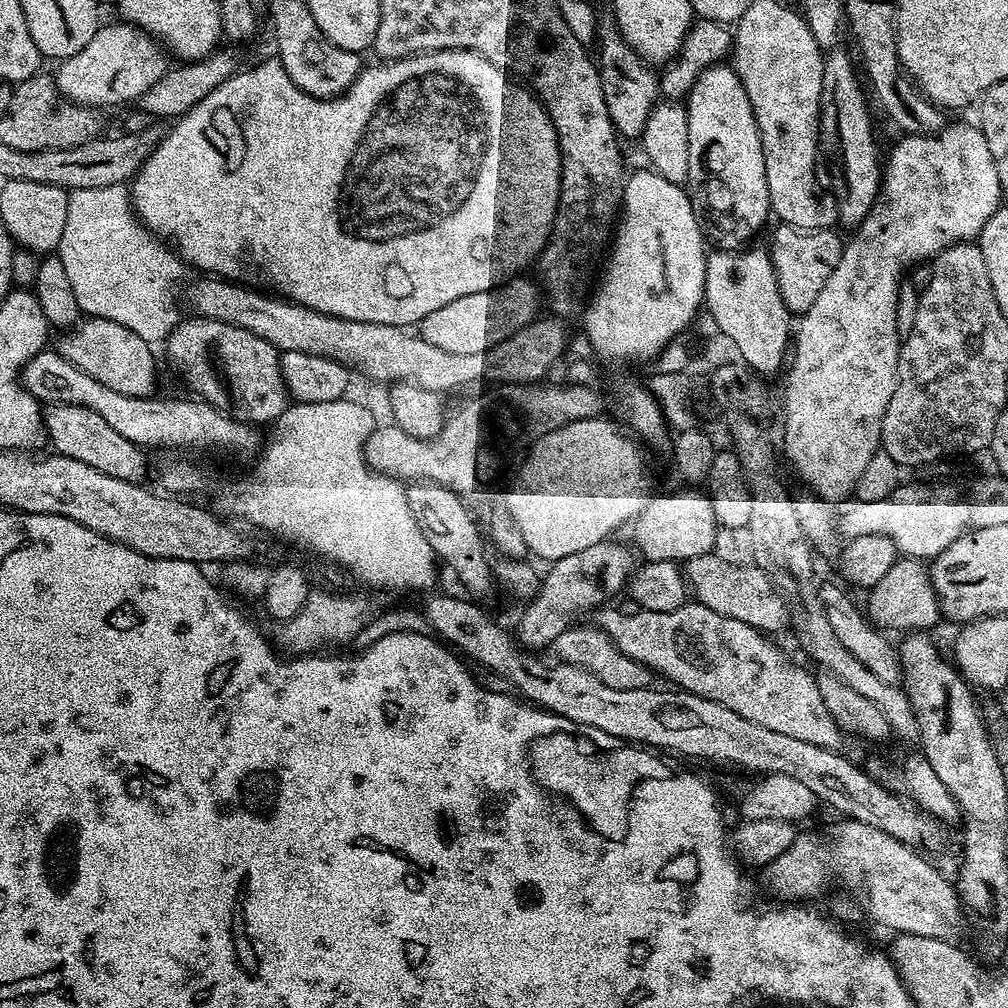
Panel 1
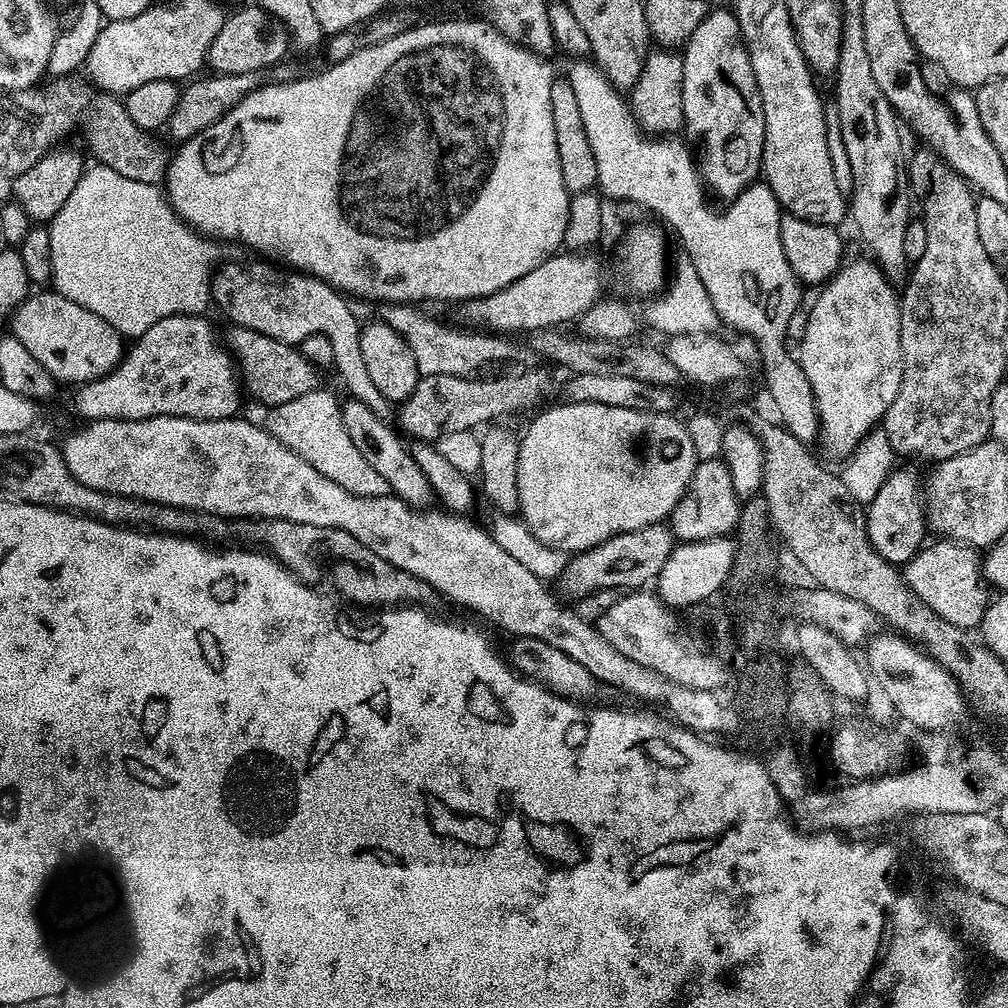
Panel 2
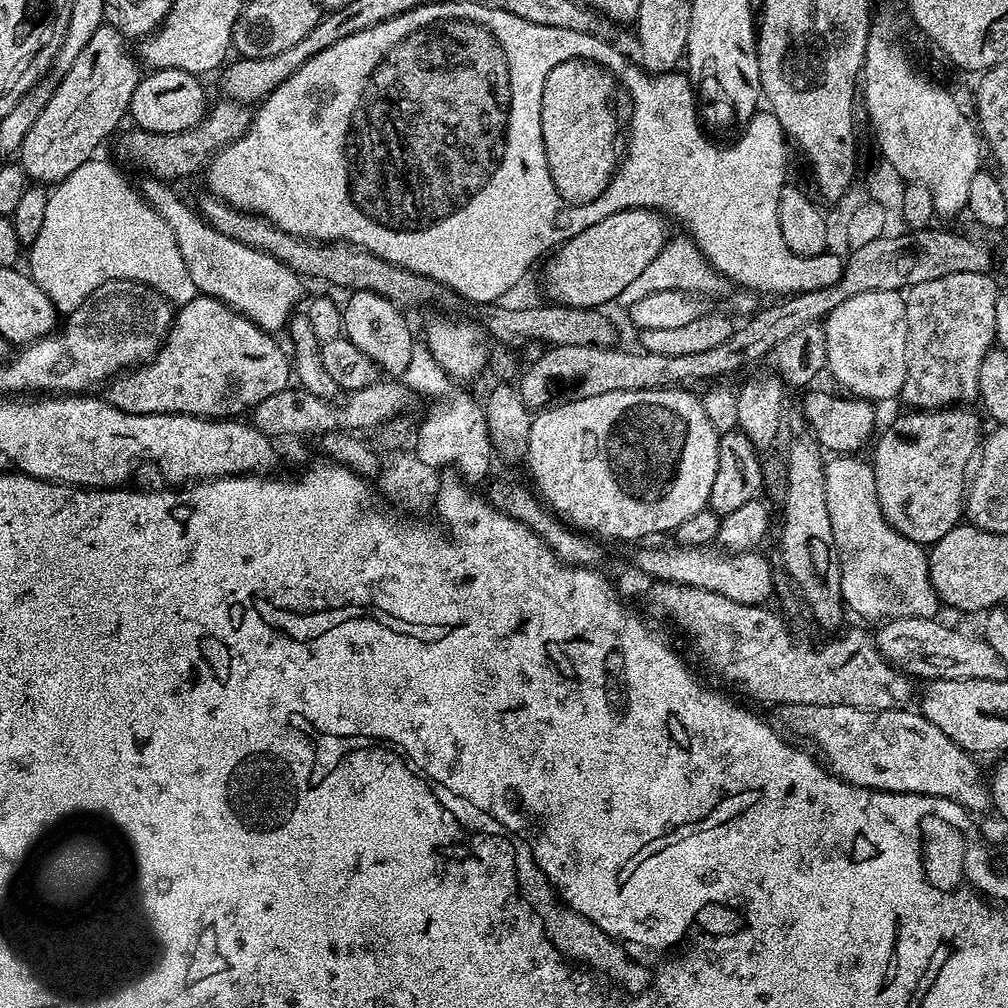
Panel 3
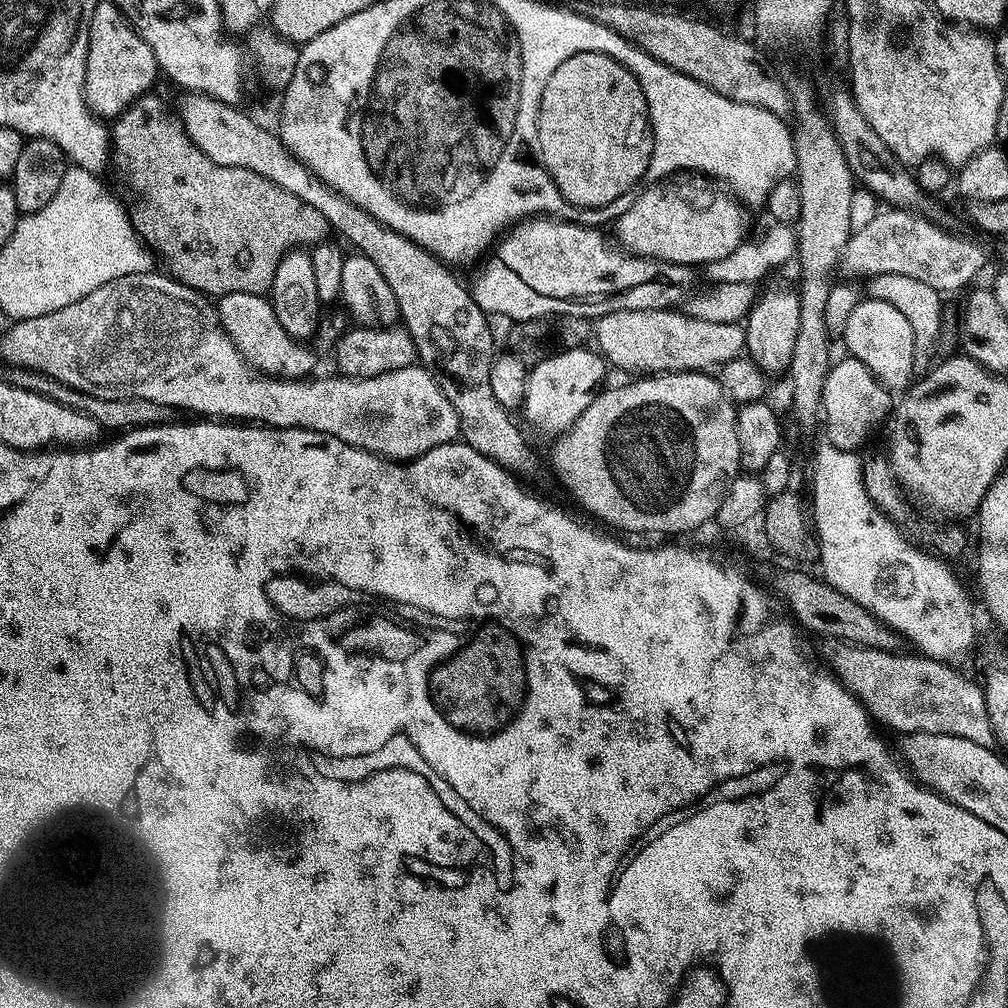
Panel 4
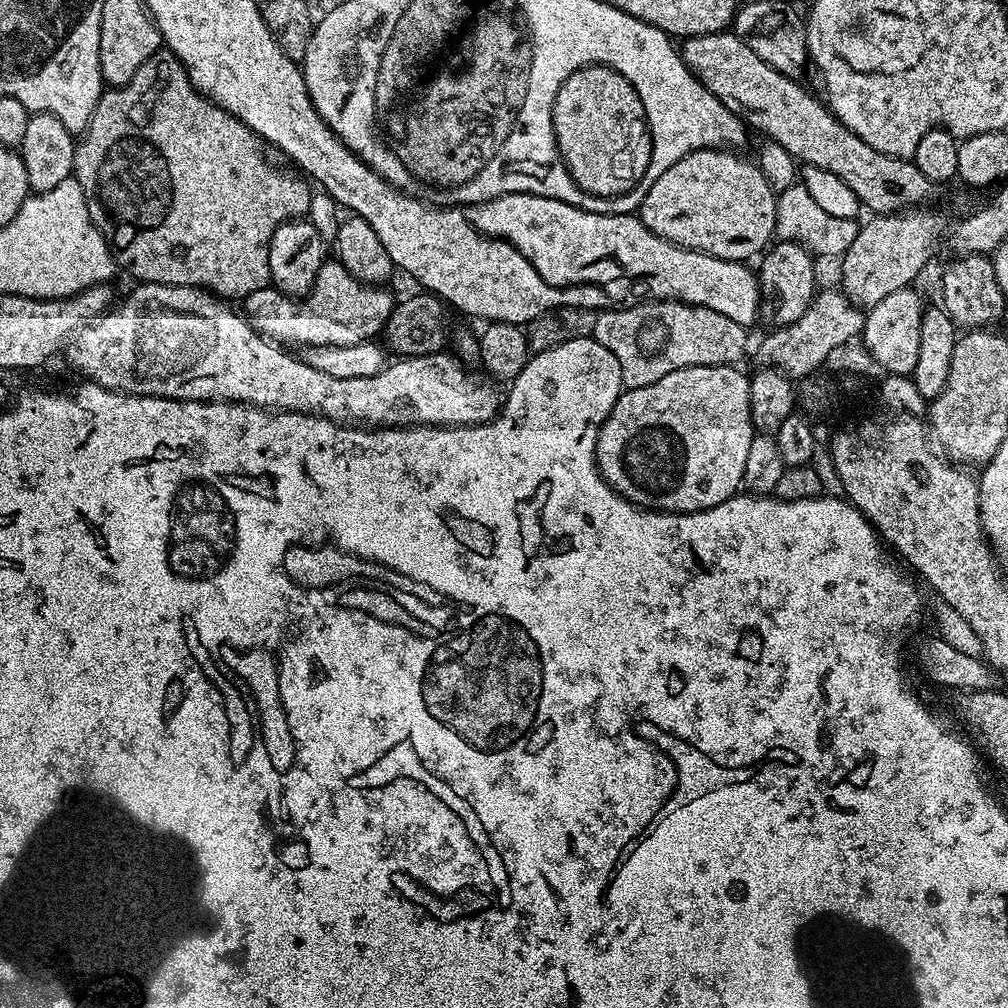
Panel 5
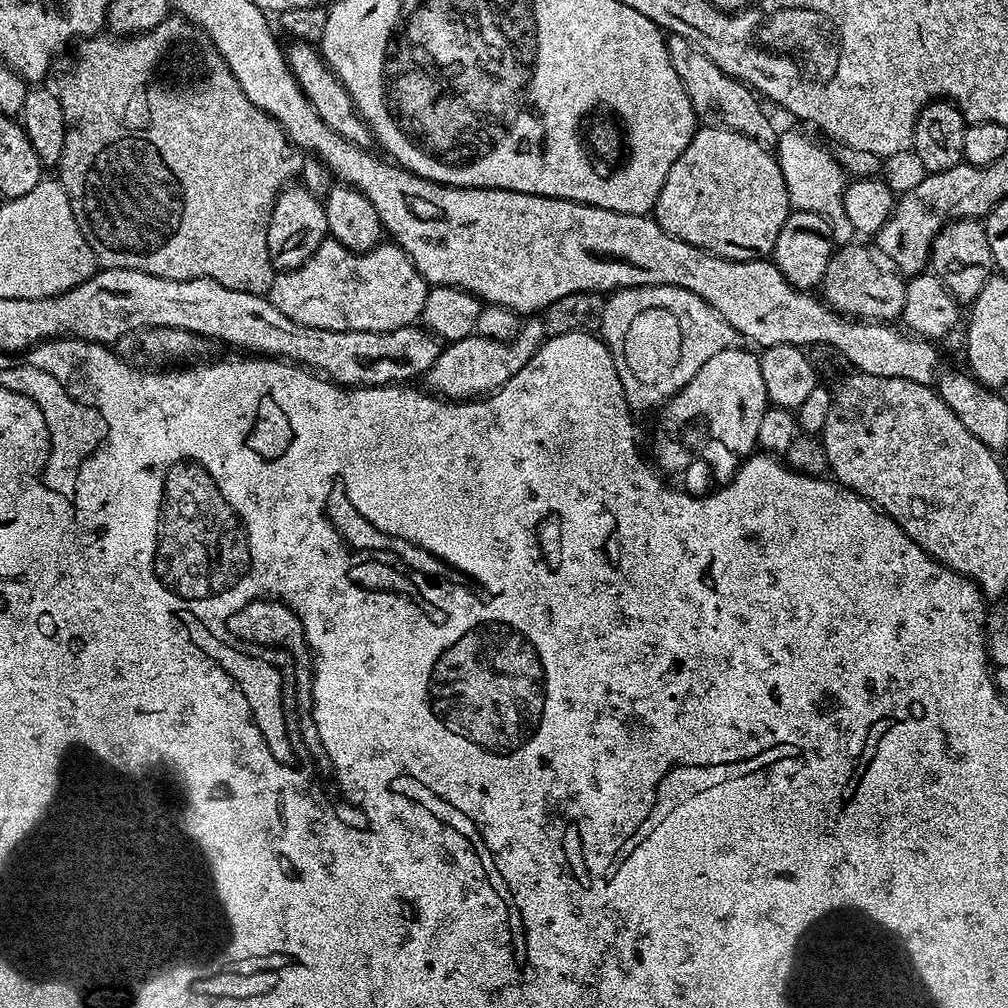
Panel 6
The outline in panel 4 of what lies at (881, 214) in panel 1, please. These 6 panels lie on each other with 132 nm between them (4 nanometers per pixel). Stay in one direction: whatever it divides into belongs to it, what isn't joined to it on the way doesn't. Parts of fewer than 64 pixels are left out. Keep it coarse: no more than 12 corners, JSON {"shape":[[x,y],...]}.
{"shape":[[861,299],[842,343],[885,388],[913,383],[918,341],[890,302]]}

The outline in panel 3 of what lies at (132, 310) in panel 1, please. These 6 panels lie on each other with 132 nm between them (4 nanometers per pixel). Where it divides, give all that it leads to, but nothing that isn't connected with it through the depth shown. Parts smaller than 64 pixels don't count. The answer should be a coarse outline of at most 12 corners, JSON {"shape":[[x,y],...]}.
{"shape":[[93,158],[27,249],[57,311],[136,280],[198,294],[174,230]]}

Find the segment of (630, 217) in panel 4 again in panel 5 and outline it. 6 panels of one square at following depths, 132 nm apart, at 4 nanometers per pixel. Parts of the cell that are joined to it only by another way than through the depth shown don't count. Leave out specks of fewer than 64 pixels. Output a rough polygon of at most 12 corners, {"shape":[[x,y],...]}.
{"shape":[[703,148],[659,173],[640,221],[748,262],[776,229],[759,163]]}

